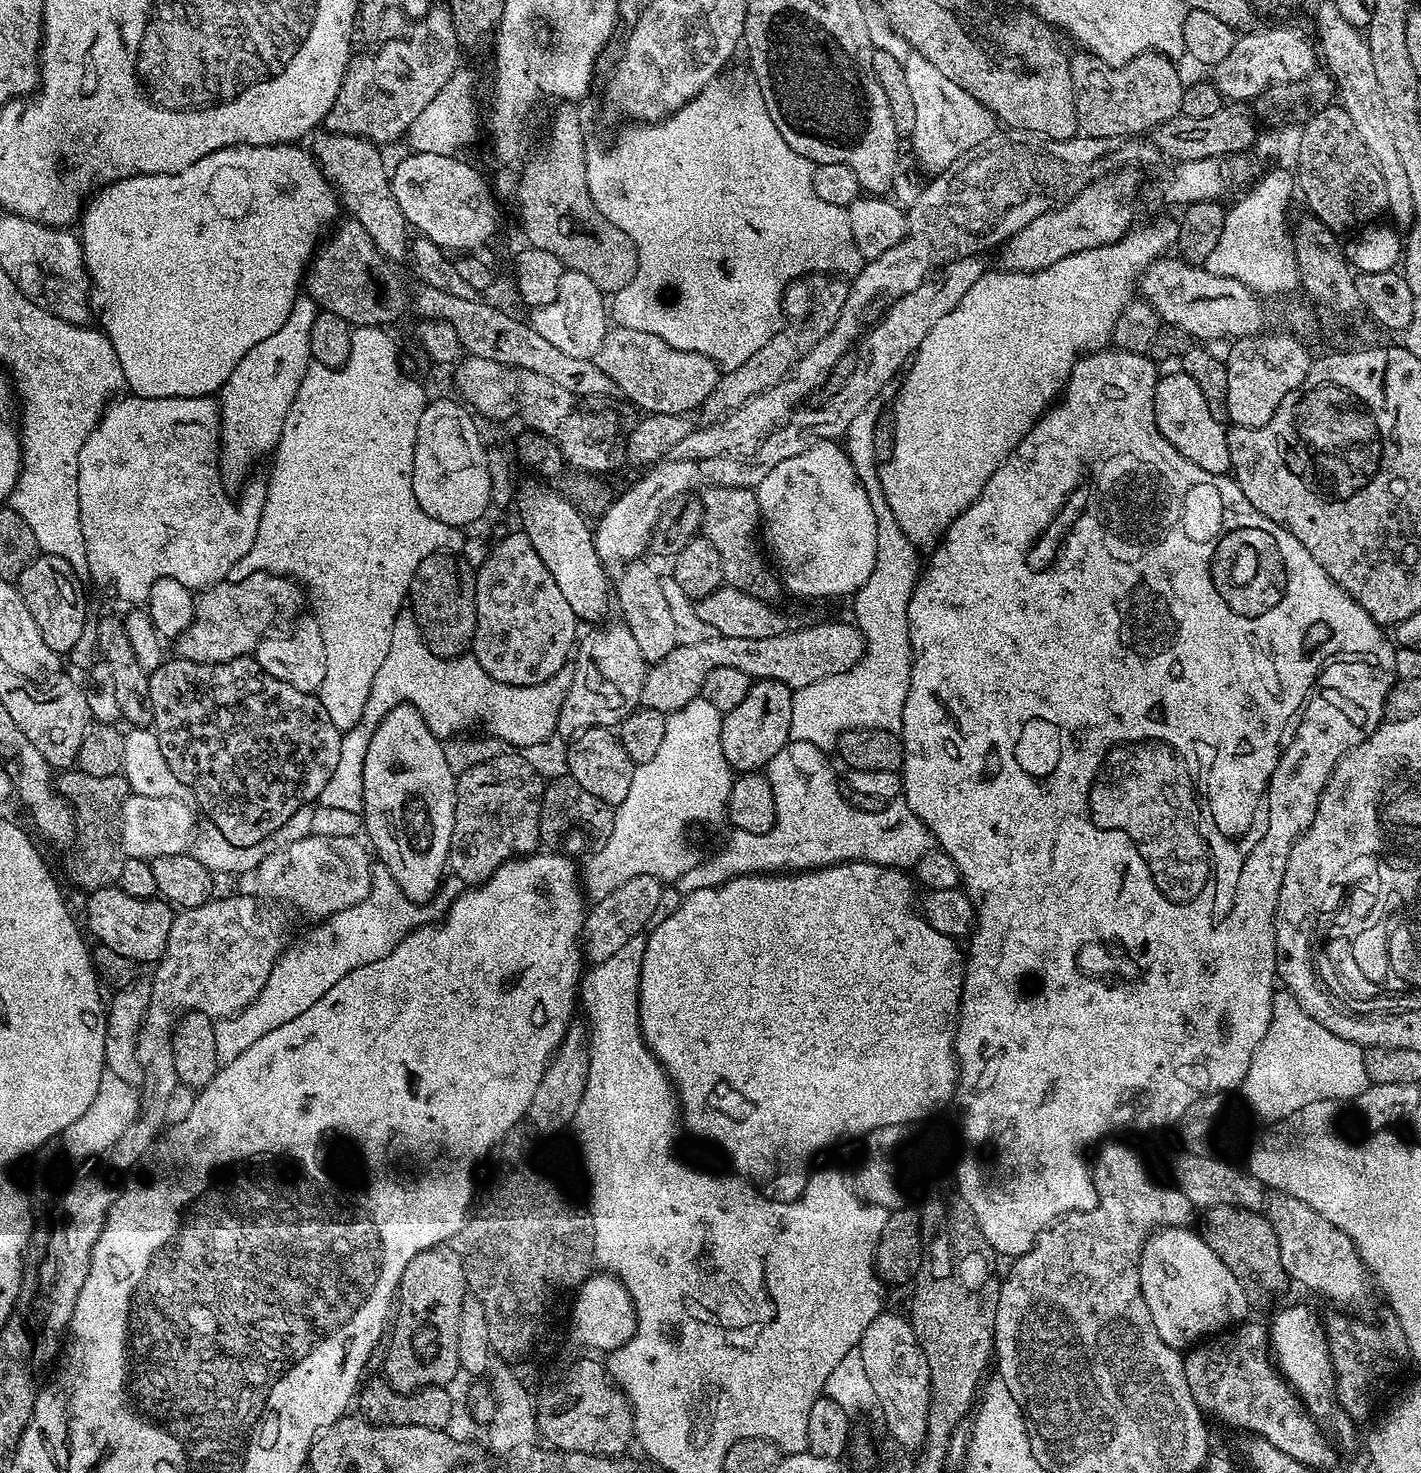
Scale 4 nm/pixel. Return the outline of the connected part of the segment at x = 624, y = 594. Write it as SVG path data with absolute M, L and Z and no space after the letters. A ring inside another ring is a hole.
M639 558L633 559L631 562L625 563L623 565L622 570L624 573L620 576L620 581L617 579L614 584L614 600L618 605L618 612L620 608L620 612L622 615L623 623L627 624L628 629L630 630L630 634L634 634L634 642L638 642L638 650L642 650L642 658L646 662L659 662L666 658L666 654L670 654L670 650L674 650L677 646L676 642L676 631L674 630L674 618L670 615L670 606L666 602L666 594L662 594L662 576L661 573L656 573L654 569L651 568L650 565L647 564L647 559Z

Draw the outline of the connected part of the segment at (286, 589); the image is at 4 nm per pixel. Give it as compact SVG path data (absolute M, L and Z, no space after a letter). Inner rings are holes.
M255 572L241 580L221 582L205 588L196 596L196 613L190 626L178 638L180 644L179 659L198 662L199 664L221 664L239 660L255 653L256 645L273 631L272 623L279 616L288 616L291 612L299 613L304 604L305 593L297 581L287 576L276 576L272 572Z

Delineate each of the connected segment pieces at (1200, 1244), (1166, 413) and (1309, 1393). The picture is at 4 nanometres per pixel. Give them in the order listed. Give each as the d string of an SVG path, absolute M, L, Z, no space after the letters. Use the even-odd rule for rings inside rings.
M1191 1227L1161 1228L1152 1233L1144 1242L1144 1250L1140 1253L1140 1289L1144 1295L1146 1306L1150 1310L1150 1318L1158 1330L1158 1334L1173 1346L1180 1344L1195 1345L1237 1322L1243 1321L1248 1312L1249 1293L1239 1278L1232 1273L1226 1262L1210 1246L1206 1244L1199 1231Z
M1184 371L1169 377L1159 377L1152 395L1154 406L1154 422L1158 430L1194 466L1206 470L1215 476L1228 476L1232 471L1230 462L1230 446L1225 425L1210 414L1210 406L1206 406L1206 398L1202 394L1198 382L1190 378Z
M1296 1302L1293 1308L1284 1308L1270 1323L1270 1348L1274 1353L1275 1363L1279 1366L1287 1381L1292 1385L1297 1396L1309 1409L1325 1406L1330 1394L1330 1356L1325 1355L1325 1343L1320 1338L1316 1323L1302 1302Z

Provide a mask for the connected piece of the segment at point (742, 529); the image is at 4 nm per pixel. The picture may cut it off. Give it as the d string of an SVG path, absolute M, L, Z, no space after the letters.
M723 487L724 508L712 508L703 513L702 535L712 543L722 558L725 583L743 593L750 594L760 600L775 601L780 591L780 584L773 569L766 566L764 558L754 542L754 536L759 533L761 519L760 507L757 504L755 491L749 487Z

